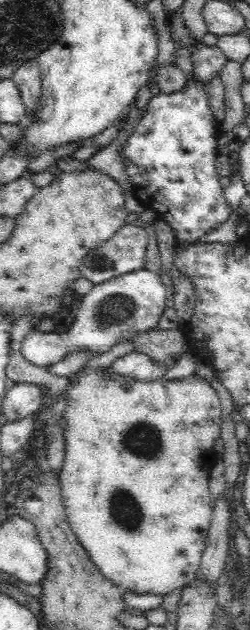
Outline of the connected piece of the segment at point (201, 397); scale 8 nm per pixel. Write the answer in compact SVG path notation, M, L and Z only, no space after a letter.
M89 372L81 382L69 388L69 408L67 409L66 458L59 476L61 497L65 508L66 521L74 531L78 543L86 550L90 561L98 568L99 573L109 583L113 583L124 592L131 594L155 594L165 596L177 588L189 585L198 576L201 567L201 556L208 543L213 498L209 491L209 480L212 467L218 455L214 451L214 442L220 438L222 406L217 391L210 381L203 379L197 373L192 373L184 379L165 381L157 378L153 382L139 382L133 378L121 380L105 380L101 372Z

